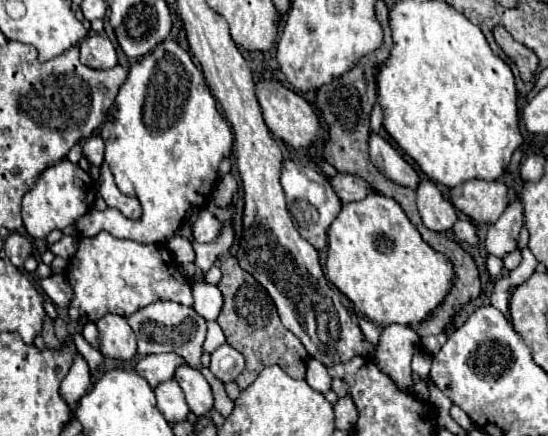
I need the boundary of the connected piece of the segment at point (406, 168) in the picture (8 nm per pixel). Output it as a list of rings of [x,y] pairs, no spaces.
[[[369,134],[369,154],[371,154],[371,162],[377,170],[381,170],[389,180],[401,184],[401,186],[409,186],[409,188],[417,188],[419,184],[419,174],[411,168],[411,164],[379,134]]]

